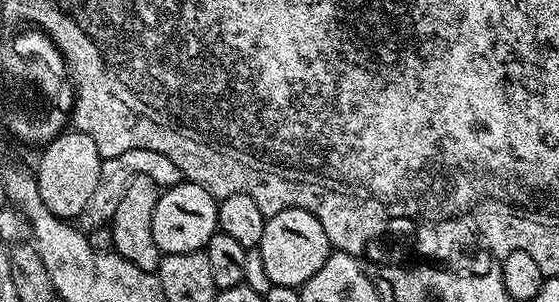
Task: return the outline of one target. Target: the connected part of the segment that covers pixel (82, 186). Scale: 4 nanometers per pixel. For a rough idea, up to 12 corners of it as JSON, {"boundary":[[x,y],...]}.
{"boundary":[[64,130],[42,148],[41,201],[78,220],[103,160],[93,137]]}

